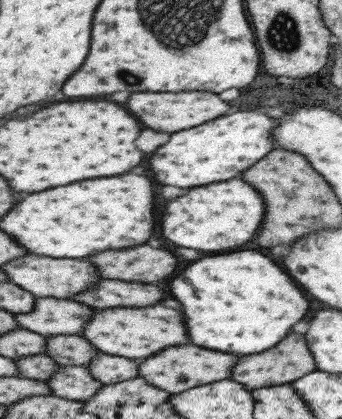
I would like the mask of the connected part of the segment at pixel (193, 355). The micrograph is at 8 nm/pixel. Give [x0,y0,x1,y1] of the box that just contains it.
[137,345,238,394]

